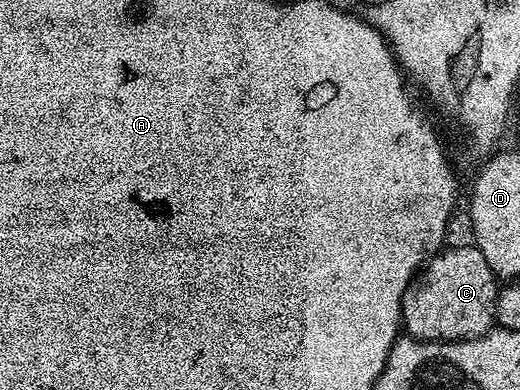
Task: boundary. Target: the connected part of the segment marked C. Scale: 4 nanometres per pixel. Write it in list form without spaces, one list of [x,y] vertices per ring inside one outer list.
[[[474,245],[449,247],[431,256],[403,297],[401,327],[410,338],[429,341],[476,339],[496,326],[495,302],[499,287],[489,261],[481,257]]]

